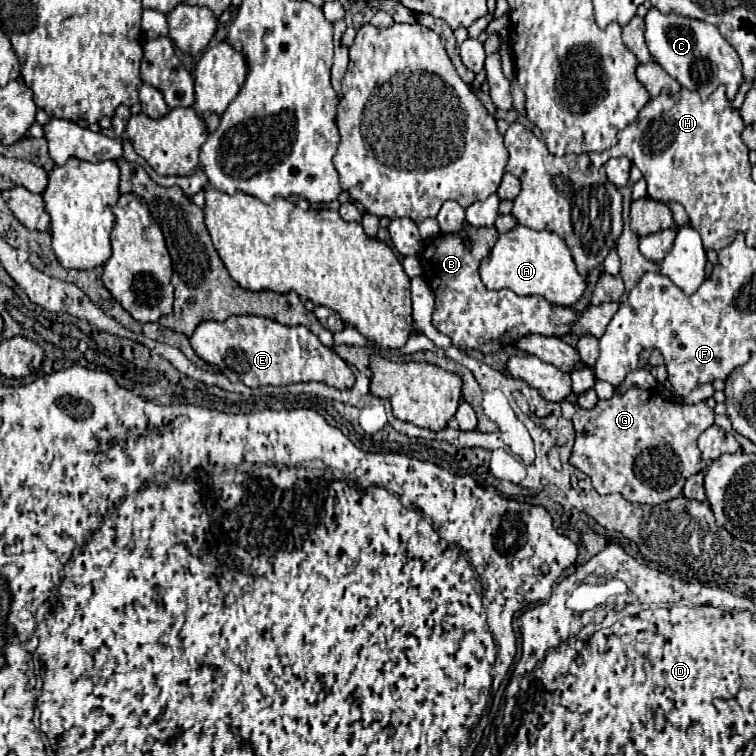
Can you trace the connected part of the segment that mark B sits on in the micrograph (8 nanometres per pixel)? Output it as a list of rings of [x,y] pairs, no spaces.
[[[466,223],[462,233],[440,233],[432,241],[426,241],[418,259],[422,265],[422,277],[434,291],[434,315],[432,325],[452,339],[458,349],[476,349],[482,353],[496,353],[502,345],[514,345],[518,337],[526,335],[594,335],[602,337],[612,315],[618,311],[618,303],[588,305],[582,313],[572,307],[562,307],[546,301],[542,295],[518,297],[510,289],[490,291],[482,285],[478,277],[480,261],[490,253],[494,241],[500,237],[498,229],[492,227],[472,227]]]

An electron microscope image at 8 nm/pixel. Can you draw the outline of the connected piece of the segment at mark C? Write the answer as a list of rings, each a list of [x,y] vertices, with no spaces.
[[[650,9],[646,15],[646,43],[654,61],[674,77],[682,87],[698,91],[702,99],[714,93],[720,85],[726,87],[726,97],[732,101],[742,85],[742,63],[736,49],[720,35],[716,25],[688,19],[676,13],[662,15]]]

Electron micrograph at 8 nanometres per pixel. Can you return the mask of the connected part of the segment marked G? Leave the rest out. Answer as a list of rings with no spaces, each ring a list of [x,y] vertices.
[[[632,387],[624,395],[612,395],[608,401],[598,401],[594,409],[578,409],[572,417],[576,429],[576,443],[572,451],[572,465],[592,479],[598,493],[622,493],[632,503],[658,505],[682,495],[686,479],[702,471],[704,463],[696,439],[714,423],[714,411],[702,401],[696,405],[670,403],[656,391]]]

